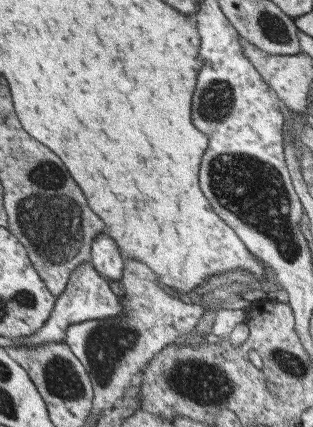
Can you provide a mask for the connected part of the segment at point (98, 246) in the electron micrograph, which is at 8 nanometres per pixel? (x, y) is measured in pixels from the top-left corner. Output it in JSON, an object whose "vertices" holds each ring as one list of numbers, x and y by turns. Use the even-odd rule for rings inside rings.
{"vertices":[[98,235,90,251,90,263,94,271,106,281,119,280,123,270,123,260,118,246,108,235]]}

